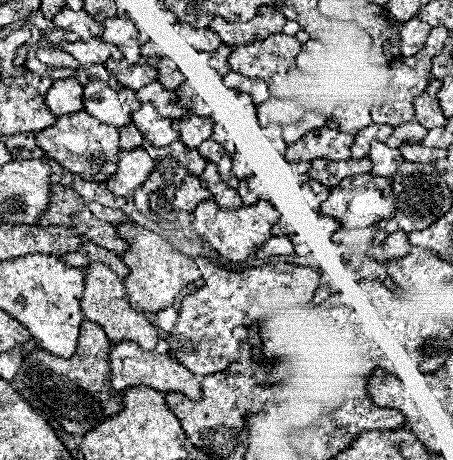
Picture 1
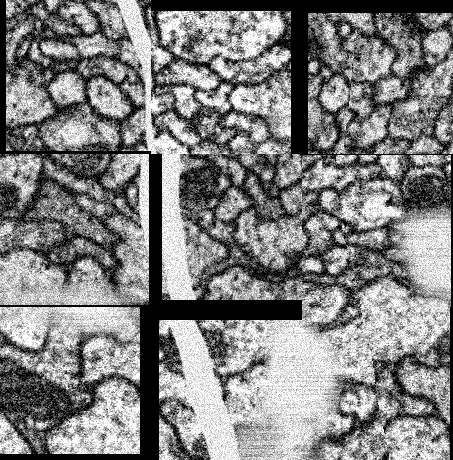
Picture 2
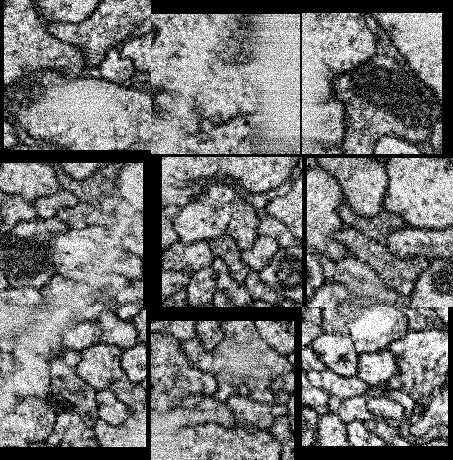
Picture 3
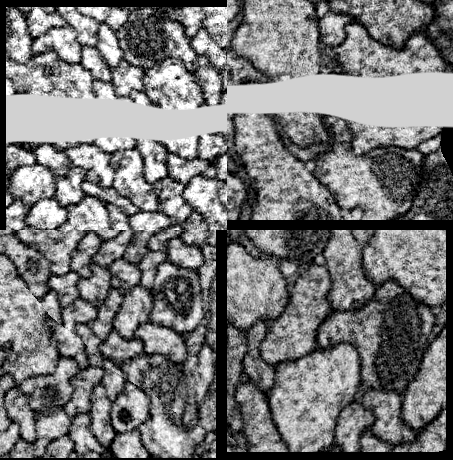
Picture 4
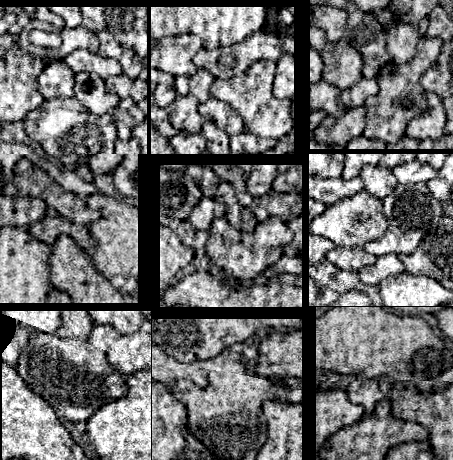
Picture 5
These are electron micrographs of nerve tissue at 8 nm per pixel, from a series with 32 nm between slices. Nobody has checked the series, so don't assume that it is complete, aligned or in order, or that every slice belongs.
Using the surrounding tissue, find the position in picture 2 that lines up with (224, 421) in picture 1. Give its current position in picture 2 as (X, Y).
(250, 422)

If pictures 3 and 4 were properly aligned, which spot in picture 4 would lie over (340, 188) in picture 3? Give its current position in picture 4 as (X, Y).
(278, 311)

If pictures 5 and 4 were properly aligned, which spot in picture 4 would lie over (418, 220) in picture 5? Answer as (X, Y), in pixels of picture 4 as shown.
(153, 29)

